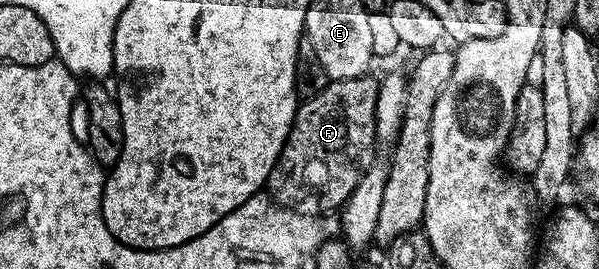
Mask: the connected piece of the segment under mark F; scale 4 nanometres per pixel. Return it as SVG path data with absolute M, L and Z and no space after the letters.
M372 75L341 81L329 80L327 87L318 95L314 95L314 99L299 102L296 121L282 147L278 163L268 176L266 189L271 200L281 207L304 207L308 201L309 189L310 192L316 193L322 208L336 211L343 206L354 189L358 187L364 173L377 160L376 109L379 90L379 80L372 78Z

